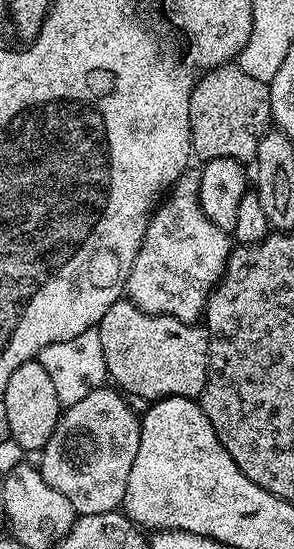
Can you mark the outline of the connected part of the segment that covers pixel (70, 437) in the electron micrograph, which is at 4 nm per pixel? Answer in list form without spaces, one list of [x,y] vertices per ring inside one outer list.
[[[105,385],[88,393],[82,401],[78,401],[78,405],[63,408],[58,425],[54,425],[54,433],[50,433],[50,441],[46,441],[39,456],[38,466],[46,485],[58,489],[58,493],[70,501],[77,516],[114,511],[124,502],[126,481],[130,477],[134,457],[138,457],[140,440],[140,415],[132,412],[127,401],[119,390]]]

